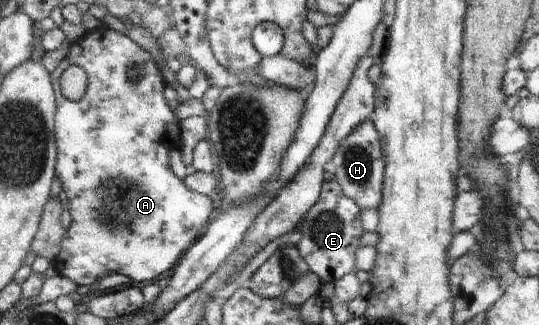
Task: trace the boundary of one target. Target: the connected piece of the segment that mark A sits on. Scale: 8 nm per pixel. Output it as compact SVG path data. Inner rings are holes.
M103 23L99 28L88 31L82 38L72 43L69 46L69 54L67 54L63 61L59 61L59 65L50 72L50 75L55 95L54 131L57 155L55 175L57 175L61 181L61 187L67 194L69 213L72 219L71 227L65 231L65 236L61 241L61 253L57 259L53 261L54 269L60 276L67 277L74 283L77 283L77 286L92 284L98 277L103 277L103 275L107 276L107 273L125 275L131 278L135 284L142 281L159 281L157 277L169 271L173 265L176 265L183 256L183 253L197 241L195 240L197 236L198 238L201 237L200 233L203 233L203 227L208 225L209 217L211 217L211 212L214 210L210 197L187 189L171 170L169 151L180 150L181 147L183 147L182 136L180 135L181 121L177 119L177 115L175 115L175 113L169 109L169 105L167 105L165 95L163 94L167 85L162 78L160 69L150 53L133 43L122 28L118 27L115 23ZM71 65L81 66L82 69L85 69L88 76L87 91L85 95L83 95L83 99L77 102L71 102L69 99L65 99L60 89L61 75L63 71ZM129 65L139 66L139 69L137 69L139 75L137 75L135 79L131 79L131 77L127 75L127 67Z

